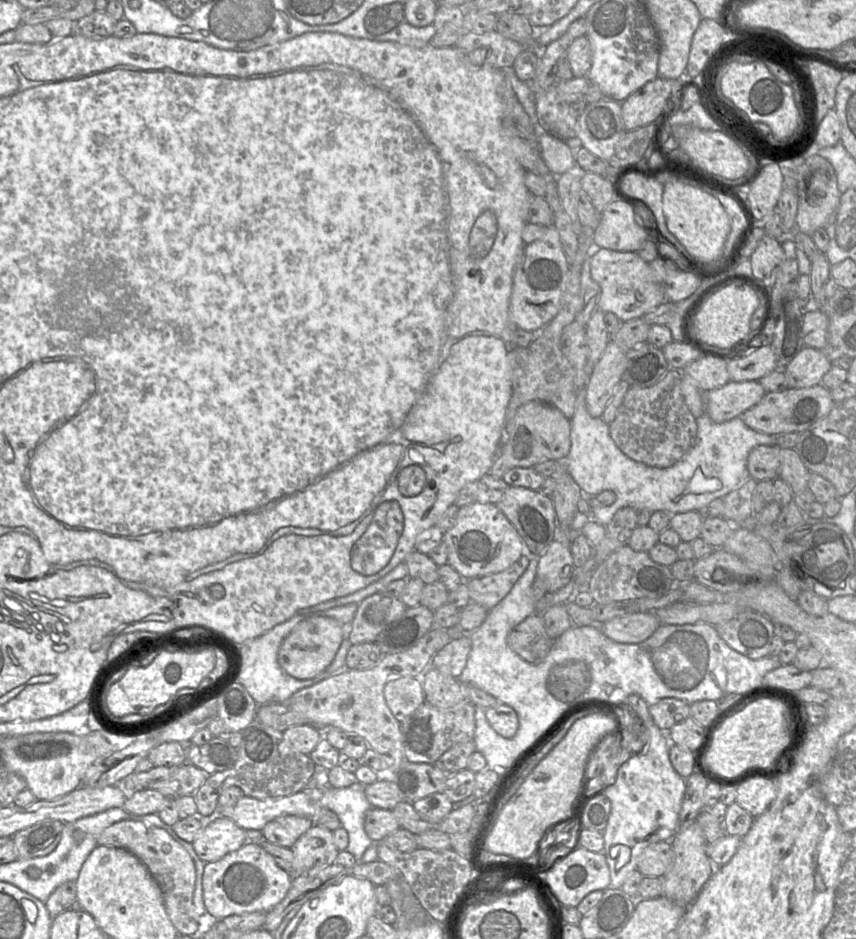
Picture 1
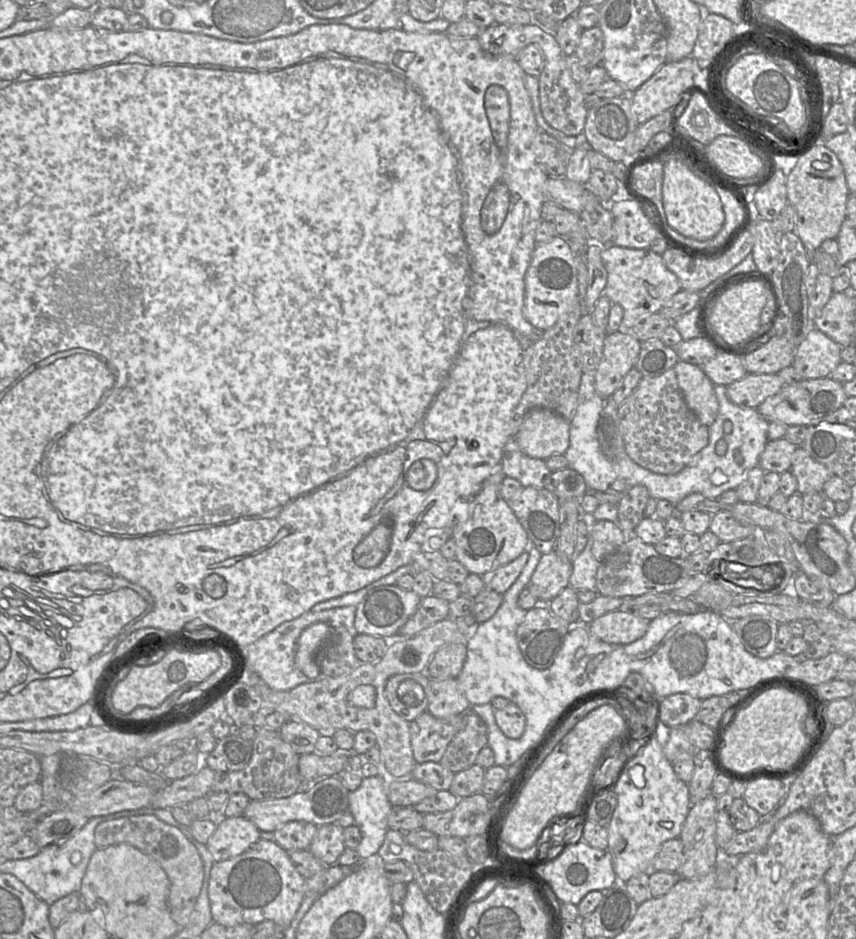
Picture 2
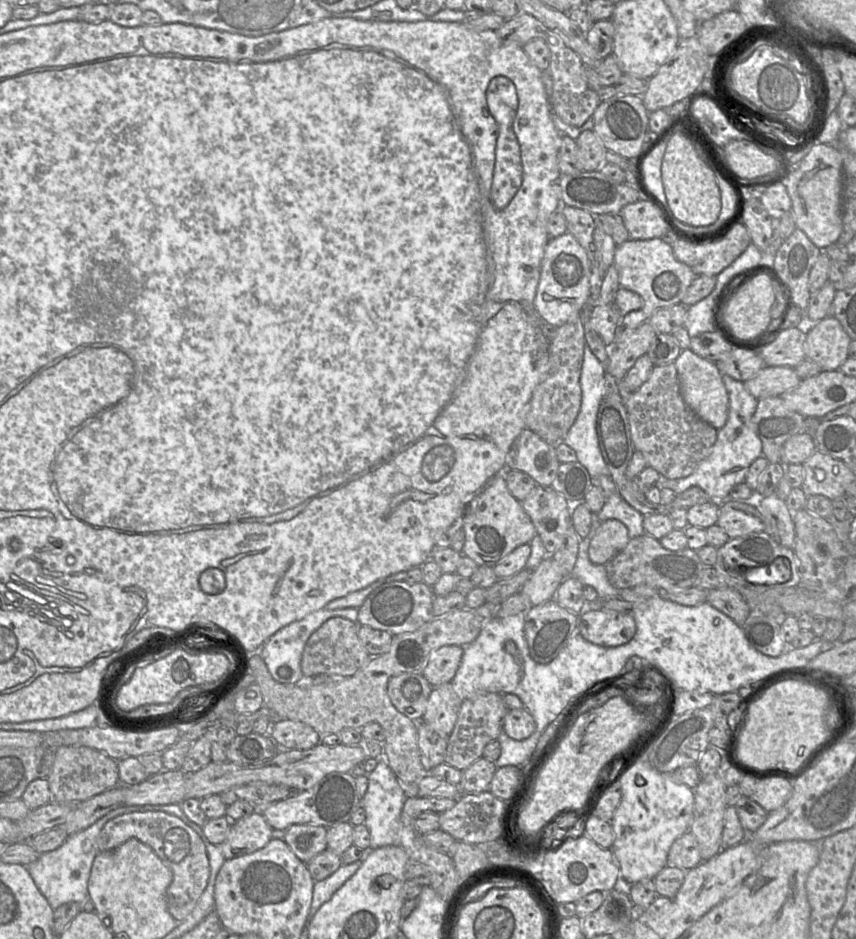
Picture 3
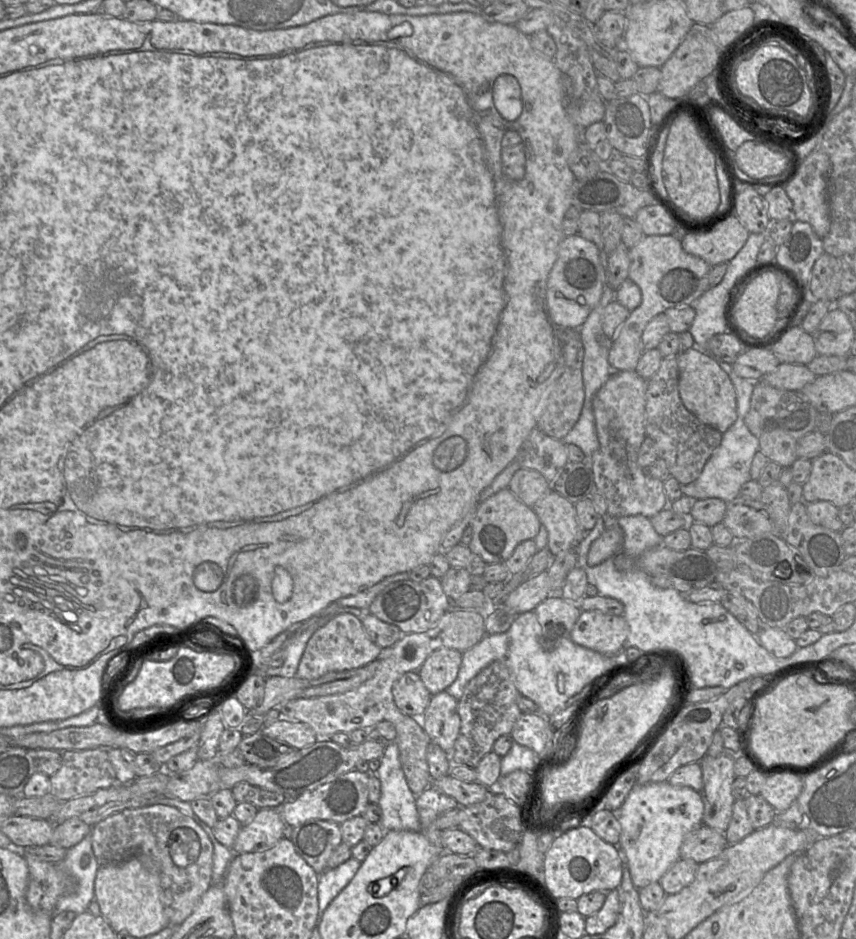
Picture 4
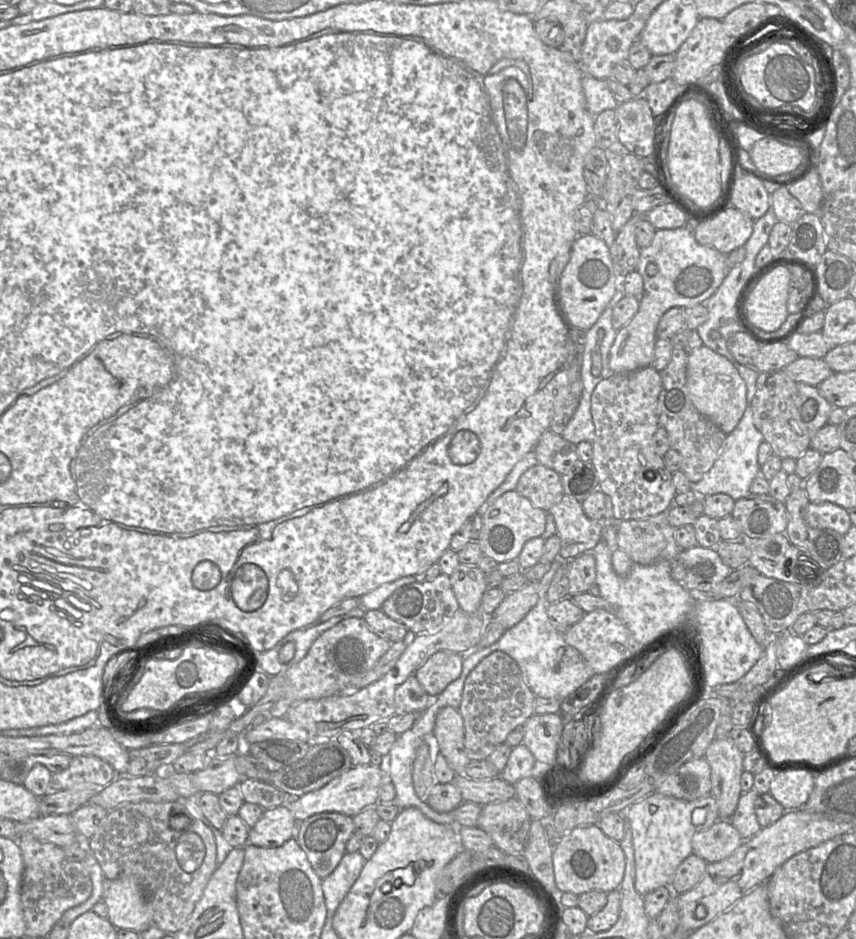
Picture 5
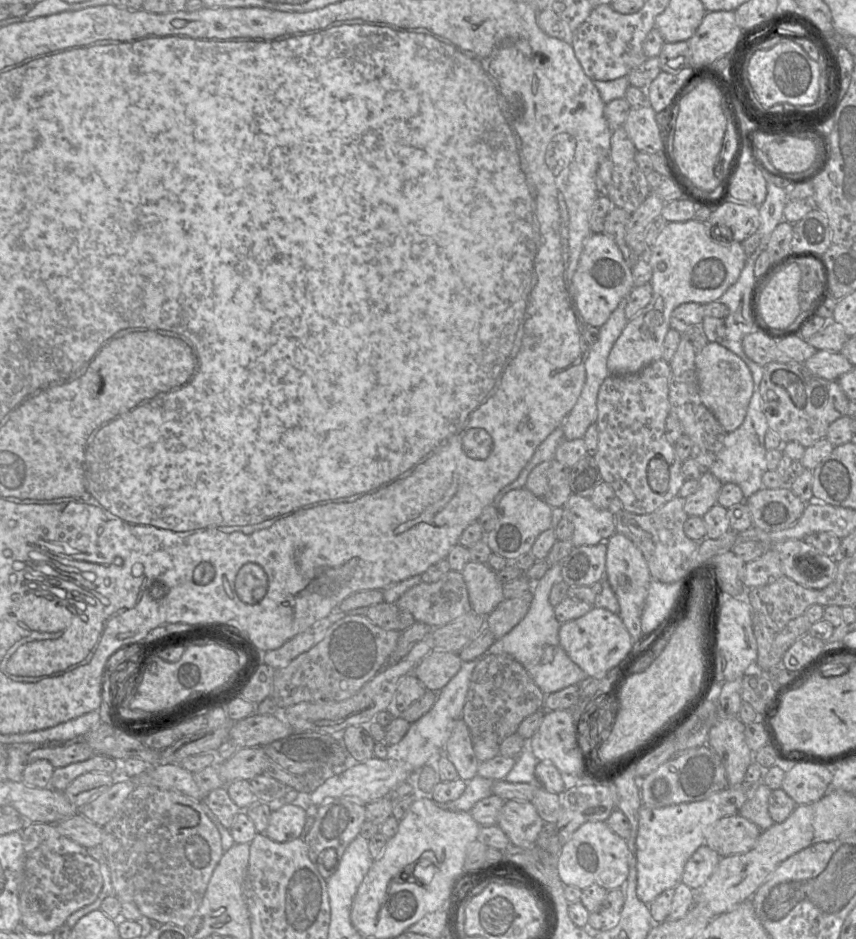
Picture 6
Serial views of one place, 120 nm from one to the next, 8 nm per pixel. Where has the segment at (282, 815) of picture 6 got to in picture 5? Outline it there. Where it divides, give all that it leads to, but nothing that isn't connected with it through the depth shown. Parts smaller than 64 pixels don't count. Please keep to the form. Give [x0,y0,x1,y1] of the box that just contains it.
[248,806,300,847]

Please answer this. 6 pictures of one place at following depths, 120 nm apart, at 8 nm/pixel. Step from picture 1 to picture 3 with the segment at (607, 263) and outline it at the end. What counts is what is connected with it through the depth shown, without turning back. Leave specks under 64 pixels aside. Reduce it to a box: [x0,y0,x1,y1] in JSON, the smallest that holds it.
[614,238,696,331]

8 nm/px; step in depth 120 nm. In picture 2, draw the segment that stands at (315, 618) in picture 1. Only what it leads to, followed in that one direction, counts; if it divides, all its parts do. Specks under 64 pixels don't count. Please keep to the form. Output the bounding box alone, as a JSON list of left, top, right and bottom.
[295,623,332,679]

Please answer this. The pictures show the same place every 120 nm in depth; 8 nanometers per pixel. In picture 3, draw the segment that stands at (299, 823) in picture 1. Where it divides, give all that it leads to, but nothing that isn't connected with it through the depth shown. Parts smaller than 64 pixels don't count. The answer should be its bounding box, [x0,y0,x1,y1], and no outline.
[284,824,327,864]

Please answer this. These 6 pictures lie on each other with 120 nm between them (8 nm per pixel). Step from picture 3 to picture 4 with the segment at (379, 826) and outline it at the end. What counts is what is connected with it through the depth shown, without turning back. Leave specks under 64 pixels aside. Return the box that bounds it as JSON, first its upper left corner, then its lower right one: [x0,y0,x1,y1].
[376,741,421,831]

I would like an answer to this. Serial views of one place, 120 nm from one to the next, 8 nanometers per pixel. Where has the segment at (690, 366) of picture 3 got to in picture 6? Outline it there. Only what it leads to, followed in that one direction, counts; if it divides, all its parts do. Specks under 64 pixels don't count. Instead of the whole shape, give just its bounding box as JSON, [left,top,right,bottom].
[695,342,754,433]

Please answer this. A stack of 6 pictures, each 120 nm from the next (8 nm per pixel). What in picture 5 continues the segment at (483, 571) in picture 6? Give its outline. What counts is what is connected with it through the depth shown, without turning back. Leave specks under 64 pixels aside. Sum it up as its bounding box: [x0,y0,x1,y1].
[449,563,487,613]

